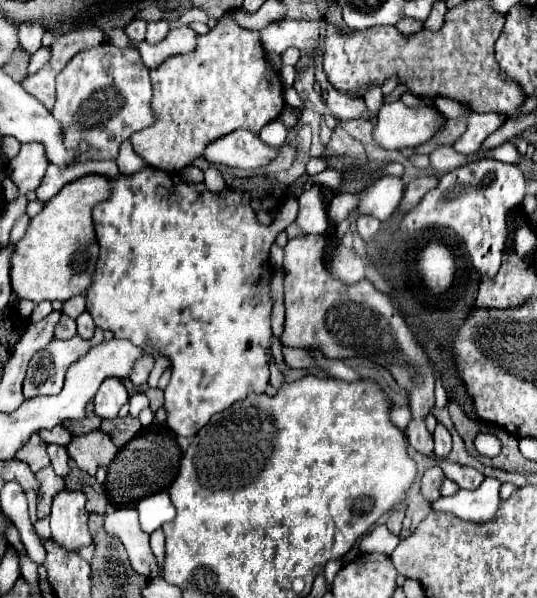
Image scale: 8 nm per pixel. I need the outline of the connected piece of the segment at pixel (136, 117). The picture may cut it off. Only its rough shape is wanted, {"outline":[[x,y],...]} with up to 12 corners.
{"outline":[[102,42],[56,78],[54,118],[86,160],[154,124],[150,70]]}

